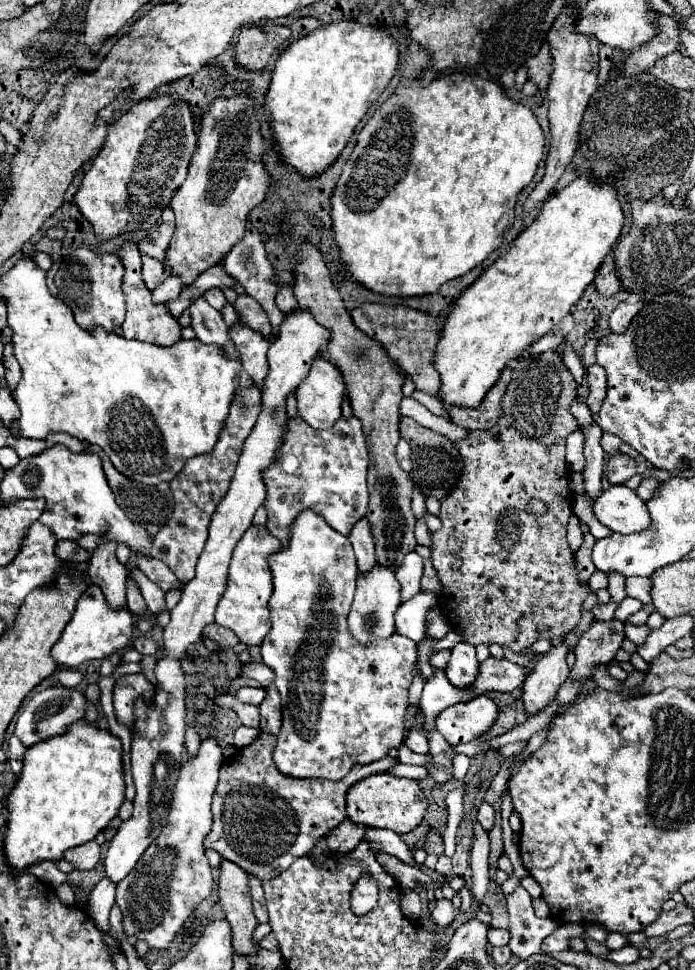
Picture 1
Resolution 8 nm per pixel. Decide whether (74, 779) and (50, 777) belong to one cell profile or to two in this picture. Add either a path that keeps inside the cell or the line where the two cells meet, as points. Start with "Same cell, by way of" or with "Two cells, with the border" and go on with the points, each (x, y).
Same cell, by way of (63, 772)

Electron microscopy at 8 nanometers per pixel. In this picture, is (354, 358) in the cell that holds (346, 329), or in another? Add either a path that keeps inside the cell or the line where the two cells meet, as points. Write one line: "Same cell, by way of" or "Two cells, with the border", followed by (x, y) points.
Same cell, by way of (350, 344)

